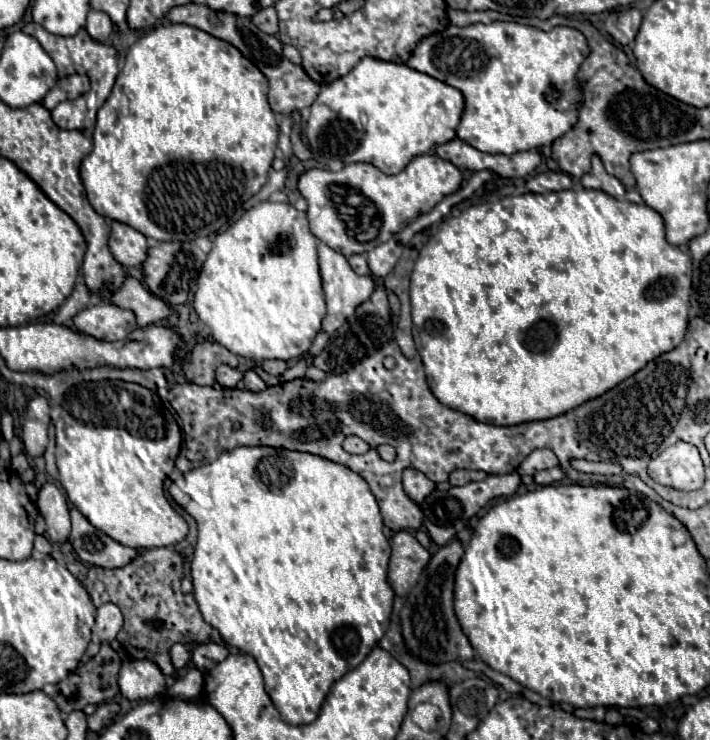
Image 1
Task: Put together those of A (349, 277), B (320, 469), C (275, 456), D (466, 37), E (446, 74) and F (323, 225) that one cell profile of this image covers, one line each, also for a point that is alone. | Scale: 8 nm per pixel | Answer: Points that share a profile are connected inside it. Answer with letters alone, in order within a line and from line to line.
A
B C
D E
F

